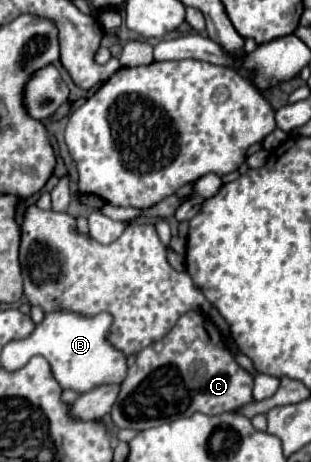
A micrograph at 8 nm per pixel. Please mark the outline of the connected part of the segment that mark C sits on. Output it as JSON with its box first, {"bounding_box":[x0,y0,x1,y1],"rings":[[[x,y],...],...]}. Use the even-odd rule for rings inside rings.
{"bounding_box":[110,311,254,431],"rings":[[[188,311],[160,341],[148,345],[138,353],[136,363],[128,369],[128,375],[120,385],[120,393],[116,403],[112,405],[110,415],[112,415],[112,423],[118,429],[144,431],[150,427],[170,423],[180,417],[188,417],[196,411],[204,415],[238,411],[242,405],[248,405],[254,401],[252,387],[254,387],[254,377],[234,361],[214,323],[198,311]]]}

